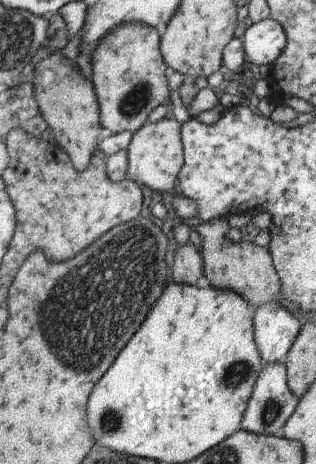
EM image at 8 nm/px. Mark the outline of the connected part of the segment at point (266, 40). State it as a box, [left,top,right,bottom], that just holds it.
[244,19,286,67]

